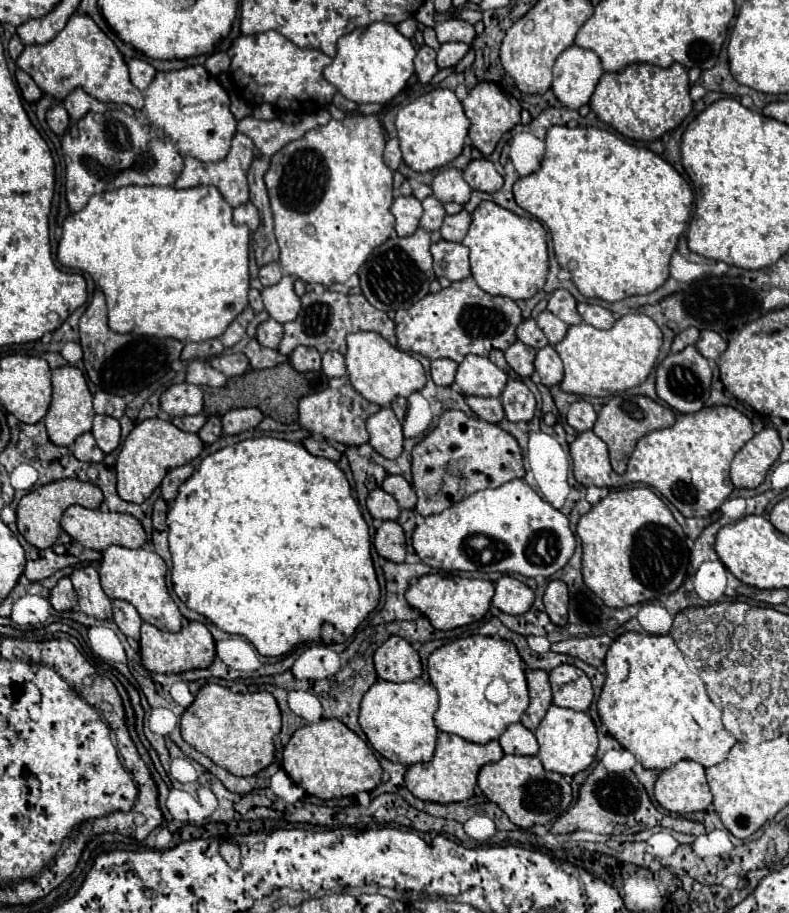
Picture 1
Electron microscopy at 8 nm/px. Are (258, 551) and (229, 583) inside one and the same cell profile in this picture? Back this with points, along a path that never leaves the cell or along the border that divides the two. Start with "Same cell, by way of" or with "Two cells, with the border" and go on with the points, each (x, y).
Same cell, by way of (229, 581)

